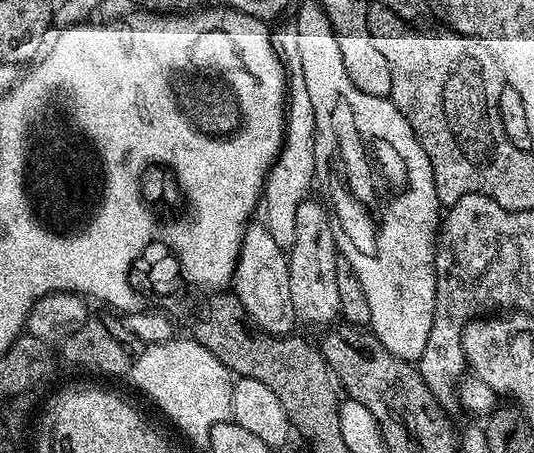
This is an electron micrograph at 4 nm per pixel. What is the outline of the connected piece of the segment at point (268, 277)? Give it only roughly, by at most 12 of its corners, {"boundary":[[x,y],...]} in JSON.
{"boundary":[[264,225],[244,231],[233,290],[260,332],[297,324],[288,257]]}

